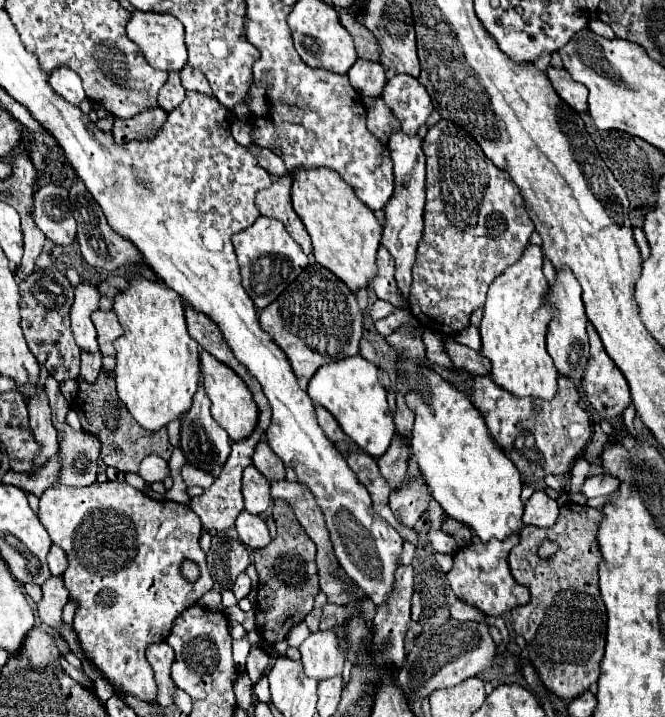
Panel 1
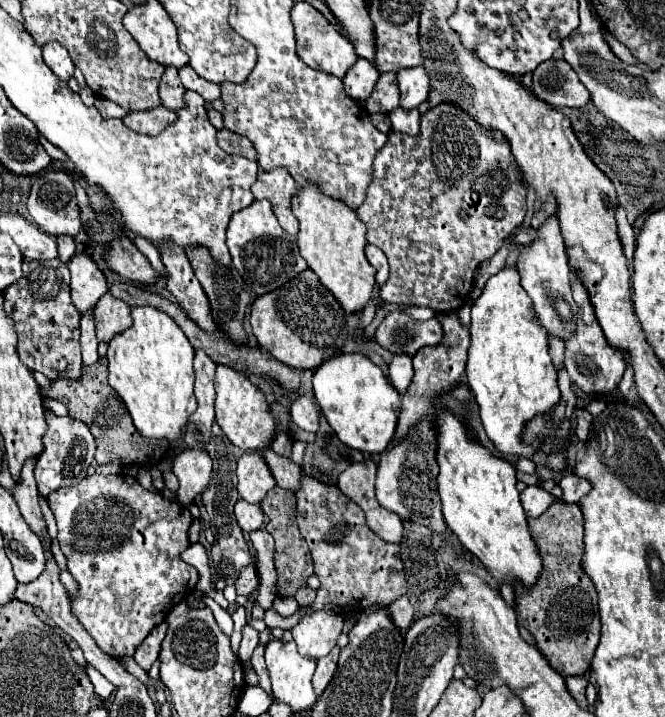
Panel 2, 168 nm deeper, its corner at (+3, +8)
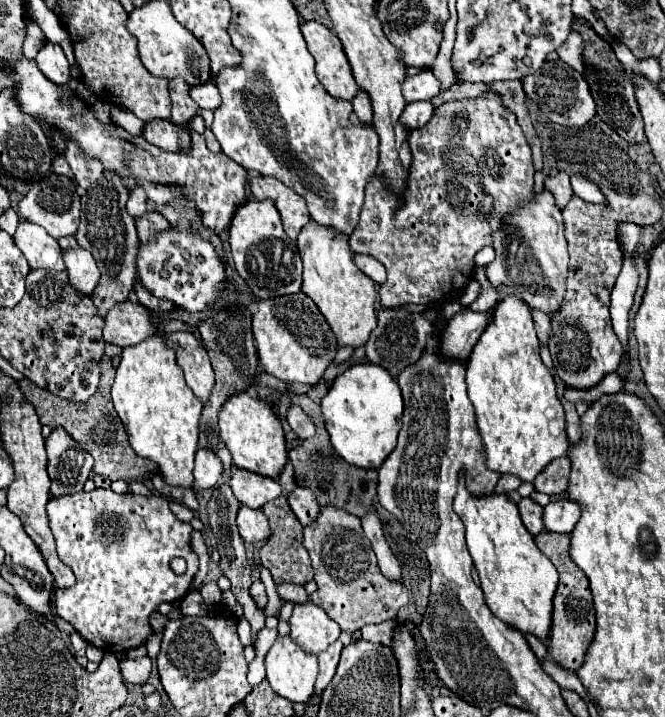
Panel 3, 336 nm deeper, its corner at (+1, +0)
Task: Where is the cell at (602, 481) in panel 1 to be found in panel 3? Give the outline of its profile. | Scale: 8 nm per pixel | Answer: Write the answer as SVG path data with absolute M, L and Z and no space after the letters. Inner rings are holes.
M559 499L551 501L545 507L545 529L555 533L571 533L575 527L575 521L579 519L579 503L571 499Z

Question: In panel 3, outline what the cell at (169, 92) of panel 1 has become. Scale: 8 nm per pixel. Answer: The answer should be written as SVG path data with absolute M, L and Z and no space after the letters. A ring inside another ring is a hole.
M175 77L169 81L169 93L173 103L171 121L177 125L187 125L199 111L197 103L189 97L189 85L181 77Z

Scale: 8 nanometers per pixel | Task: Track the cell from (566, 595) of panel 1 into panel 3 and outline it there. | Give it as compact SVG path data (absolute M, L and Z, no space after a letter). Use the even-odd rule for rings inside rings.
M541 531L535 537L537 547L549 555L551 563L557 567L559 571L559 587L555 593L555 607L553 607L553 617L551 617L551 631L547 635L547 653L553 657L553 661L557 665L561 665L563 669L577 673L579 667L585 661L587 649L591 647L593 639L595 639L595 629L597 629L597 621L595 621L595 605L593 605L593 597L591 597L591 589L589 589L589 581L587 575L577 567L577 563L569 557L569 545L571 545L571 537L569 533L553 533L553 531Z

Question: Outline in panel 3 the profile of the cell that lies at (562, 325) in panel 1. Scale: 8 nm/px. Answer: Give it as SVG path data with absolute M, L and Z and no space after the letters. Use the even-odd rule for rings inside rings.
M543 191L539 197L533 197L531 203L527 203L525 207L517 209L517 213L513 217L507 217L505 227L513 227L513 229L501 229L497 231L495 237L495 251L497 257L493 263L489 263L487 269L487 279L491 281L491 285L505 285L507 291L511 291L513 295L517 295L519 299L523 299L531 309L543 311L545 315L553 315L561 311L561 303L565 301L565 281L567 281L567 241L563 237L563 217L561 217L561 209L555 205L553 197L549 191Z

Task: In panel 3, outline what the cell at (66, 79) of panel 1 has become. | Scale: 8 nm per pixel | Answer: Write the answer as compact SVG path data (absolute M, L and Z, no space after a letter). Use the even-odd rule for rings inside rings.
M47 41L47 43L41 47L41 51L37 53L35 59L37 59L39 69L43 71L43 75L45 75L47 79L51 79L53 83L65 85L65 83L71 79L69 63L67 63L67 57L65 57L61 45Z

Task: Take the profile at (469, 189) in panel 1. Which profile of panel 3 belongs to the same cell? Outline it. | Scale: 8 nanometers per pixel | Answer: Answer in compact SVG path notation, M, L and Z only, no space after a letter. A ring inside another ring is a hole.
M487 93L477 99L443 103L435 109L425 127L411 131L409 149L413 161L403 195L389 189L383 175L373 173L369 185L365 187L365 203L357 229L353 231L353 237L349 237L355 253L371 255L387 269L387 281L379 287L381 307L455 301L473 279L475 255L483 247L493 245L493 233L503 229L507 215L513 215L515 209L531 201L533 191L535 169L529 143L525 141L515 115L495 93Z

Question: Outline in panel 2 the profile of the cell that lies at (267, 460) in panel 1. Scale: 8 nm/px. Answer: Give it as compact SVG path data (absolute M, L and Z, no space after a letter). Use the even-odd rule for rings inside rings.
M271 449L263 451L263 457L265 457L277 485L295 493L301 485L301 467L297 463L293 463L291 459L275 455L275 451L271 451Z

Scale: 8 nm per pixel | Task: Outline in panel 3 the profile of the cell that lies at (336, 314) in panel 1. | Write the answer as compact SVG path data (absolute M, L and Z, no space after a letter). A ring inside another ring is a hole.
M303 293L283 295L275 299L257 301L257 313L253 315L255 347L265 371L285 383L315 385L325 369L337 355L337 337L329 329L317 305Z

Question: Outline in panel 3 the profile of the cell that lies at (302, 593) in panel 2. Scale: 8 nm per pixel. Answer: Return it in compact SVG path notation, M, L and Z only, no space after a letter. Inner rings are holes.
M279 585L277 587L277 593L285 599L285 601L291 601L291 603L305 603L309 601L309 595L305 593L305 589L301 585Z

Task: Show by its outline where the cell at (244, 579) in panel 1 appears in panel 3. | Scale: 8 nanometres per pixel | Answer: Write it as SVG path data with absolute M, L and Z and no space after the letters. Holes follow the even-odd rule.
M255 581L255 583L251 585L251 597L253 597L253 601L257 603L257 607L259 607L259 609L261 609L261 605L265 605L265 603L267 603L265 585L263 585L261 581Z

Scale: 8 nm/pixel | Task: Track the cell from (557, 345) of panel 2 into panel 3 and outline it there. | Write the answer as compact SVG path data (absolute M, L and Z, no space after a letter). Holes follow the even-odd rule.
M533 311L533 321L535 321L535 329L537 329L537 335L539 335L539 341L543 345L549 343L549 337L551 337L551 321L545 313L537 313Z

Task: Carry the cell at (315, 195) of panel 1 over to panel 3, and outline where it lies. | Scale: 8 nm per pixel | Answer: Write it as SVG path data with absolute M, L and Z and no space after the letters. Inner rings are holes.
M309 221L303 233L297 239L299 255L303 261L303 285L301 291L309 295L325 319L331 325L331 331L337 335L339 345L361 347L367 343L369 333L377 325L375 313L375 299L377 299L377 285L369 281L357 265L353 265L353 251L349 249L349 237L341 237L335 229L325 229L325 225L317 225Z

